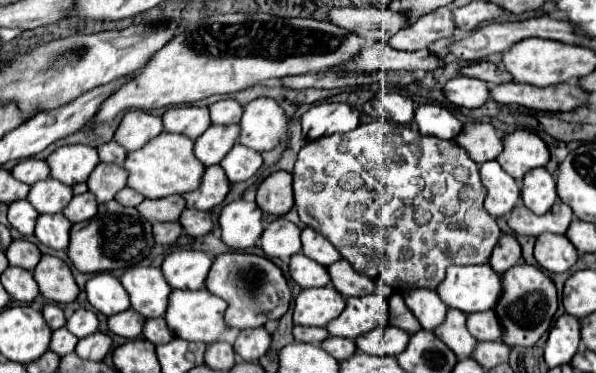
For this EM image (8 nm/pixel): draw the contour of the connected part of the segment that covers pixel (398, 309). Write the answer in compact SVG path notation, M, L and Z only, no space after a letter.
M393 295L389 299L389 305L391 305L391 317L389 317L389 325L393 327L399 327L403 331L407 331L409 335L421 331L421 325L419 321L413 317L413 313L403 305L403 299L401 295Z

